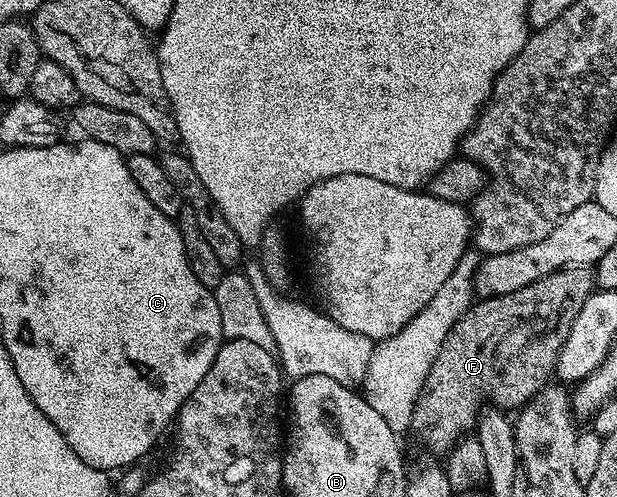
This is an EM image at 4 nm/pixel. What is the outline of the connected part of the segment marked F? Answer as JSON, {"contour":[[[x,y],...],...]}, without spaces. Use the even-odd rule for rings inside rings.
{"contour":[[[582,265],[580,267],[561,267],[555,273],[551,273],[547,277],[543,277],[539,281],[535,281],[531,285],[527,285],[523,289],[515,289],[515,293],[507,293],[506,295],[495,295],[492,297],[482,298],[480,301],[474,302],[468,311],[461,314],[453,323],[450,332],[447,333],[446,339],[441,342],[441,347],[434,358],[433,364],[430,367],[430,372],[427,373],[426,383],[422,387],[421,395],[417,402],[413,405],[413,419],[411,431],[418,435],[435,454],[444,456],[446,453],[452,451],[456,446],[458,440],[468,436],[470,432],[476,428],[478,418],[483,411],[483,404],[481,405],[481,391],[489,391],[489,395],[494,399],[492,401],[498,408],[508,409],[507,407],[514,407],[520,409],[550,382],[551,376],[557,369],[557,354],[561,352],[563,341],[567,341],[571,325],[575,321],[575,317],[579,309],[583,307],[587,301],[587,297],[592,295],[595,290],[595,275],[588,266]]]}

